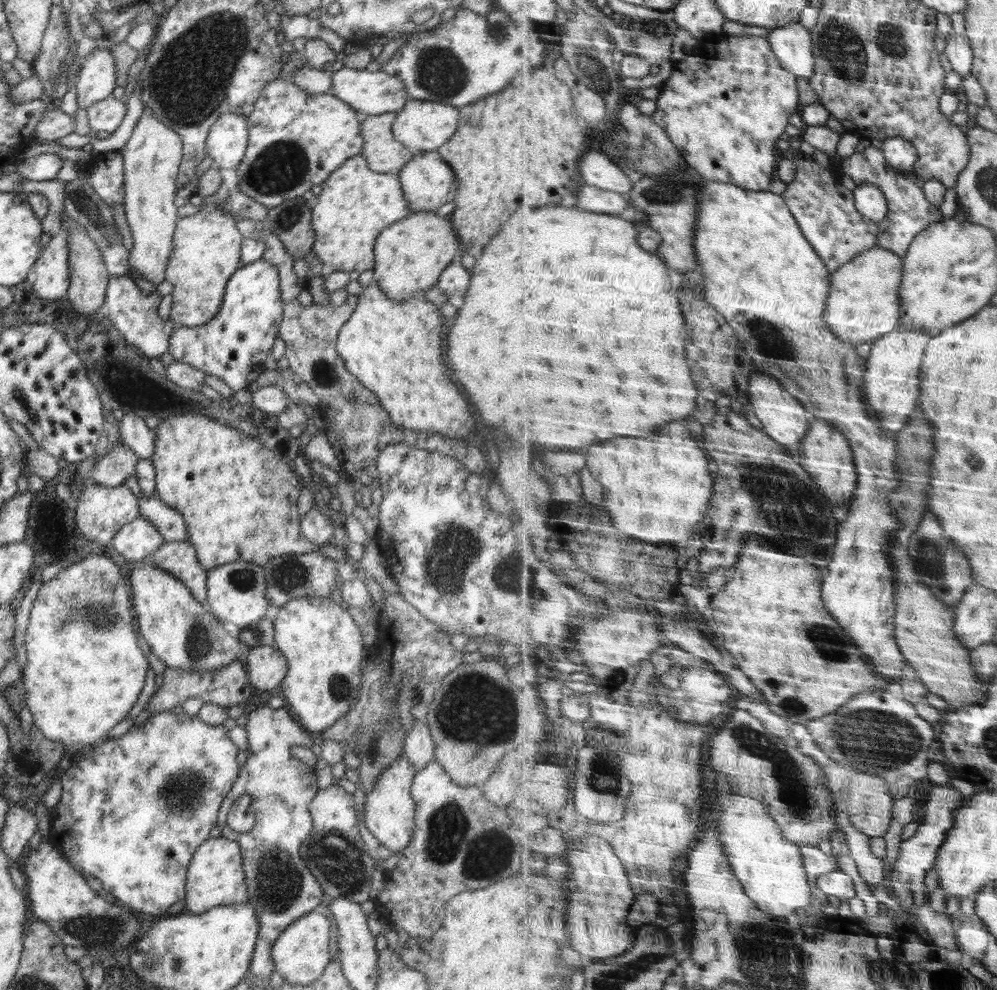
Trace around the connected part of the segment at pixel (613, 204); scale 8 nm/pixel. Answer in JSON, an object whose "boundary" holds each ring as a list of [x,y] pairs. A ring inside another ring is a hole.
{"boundary":[[[588,184],[584,186],[582,194],[578,197],[580,198],[580,202],[577,202],[578,206],[590,212],[619,215],[624,210],[633,207],[629,194],[602,190]]]}

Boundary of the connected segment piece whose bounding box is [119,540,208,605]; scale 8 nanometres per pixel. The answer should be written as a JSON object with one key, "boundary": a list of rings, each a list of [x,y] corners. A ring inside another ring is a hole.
{"boundary":[[[164,541],[162,543],[162,548],[158,548],[158,552],[150,554],[148,558],[144,558],[142,561],[130,561],[123,562],[119,560],[125,568],[126,572],[132,572],[134,569],[142,567],[142,565],[152,565],[162,571],[168,571],[170,575],[174,576],[174,579],[182,581],[186,588],[192,593],[192,597],[198,602],[204,603],[206,605],[207,596],[207,578],[208,572],[206,569],[198,563],[198,557],[196,557],[196,549],[194,546],[186,541]]]}

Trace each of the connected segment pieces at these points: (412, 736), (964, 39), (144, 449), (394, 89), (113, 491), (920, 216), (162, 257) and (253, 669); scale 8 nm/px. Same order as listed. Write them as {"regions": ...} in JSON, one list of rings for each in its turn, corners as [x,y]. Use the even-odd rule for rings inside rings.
{"regions":[[[[415,721],[412,728],[407,730],[402,750],[404,755],[416,770],[424,768],[428,761],[433,760],[434,741],[432,740],[428,725],[424,721]]],[[[952,31],[949,34],[944,56],[947,64],[956,73],[963,77],[973,74],[974,48],[966,33],[957,34]]],[[[126,413],[119,422],[120,439],[133,450],[140,459],[150,459],[154,454],[155,431],[150,430],[144,418]]],[[[343,67],[341,70],[331,72],[332,90],[331,94],[350,105],[354,111],[362,116],[388,114],[388,112],[400,112],[406,102],[412,97],[406,92],[406,85],[398,79],[396,74],[388,74],[383,71],[368,72],[368,70],[352,70]]],[[[124,483],[118,486],[93,484],[81,492],[76,503],[75,521],[82,538],[90,542],[96,540],[106,546],[110,545],[119,528],[139,516],[138,497]]],[[[870,146],[864,152],[856,153],[854,156],[841,159],[841,161],[843,174],[848,174],[850,178],[853,178],[858,187],[865,184],[866,181],[871,181],[882,188],[887,196],[890,213],[886,220],[879,223],[881,231],[877,242],[878,247],[888,248],[905,257],[921,232],[933,224],[943,221],[944,216],[940,207],[928,200],[923,183],[917,179],[912,182],[904,174],[900,174],[899,170],[896,170],[895,166],[889,163],[883,148]]],[[[144,108],[130,140],[119,152],[123,156],[125,176],[124,209],[134,240],[128,255],[129,270],[138,270],[144,280],[156,285],[165,280],[167,262],[174,250],[174,231],[180,219],[174,197],[182,150],[182,137],[155,118],[150,109]]],[[[259,645],[245,650],[242,656],[247,678],[255,690],[279,688],[286,676],[285,656],[275,647]]]]}

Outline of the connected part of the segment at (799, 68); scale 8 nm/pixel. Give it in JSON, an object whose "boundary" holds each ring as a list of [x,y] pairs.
{"boundary":[[[801,23],[771,30],[769,41],[785,69],[798,77],[814,78],[818,72],[815,40]]]}

